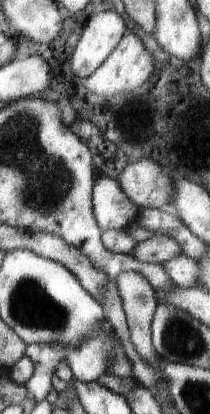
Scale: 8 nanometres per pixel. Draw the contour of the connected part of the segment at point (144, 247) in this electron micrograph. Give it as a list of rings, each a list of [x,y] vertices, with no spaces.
[[[155,234],[151,239],[139,242],[136,250],[131,254],[139,261],[163,265],[174,260],[182,253],[182,246],[172,237],[165,234]]]

